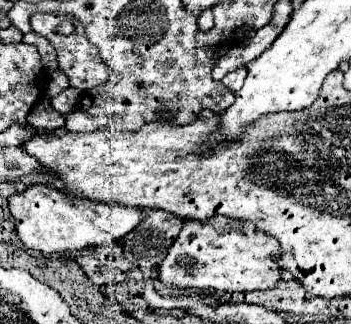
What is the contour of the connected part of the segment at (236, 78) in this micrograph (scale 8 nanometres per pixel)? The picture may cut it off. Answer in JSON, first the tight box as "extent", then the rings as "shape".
{"extent":[221,67,247,92],"shape":[[[246,67],[239,68],[236,71],[227,74],[221,80],[221,82],[223,82],[223,84],[227,86],[230,90],[236,92],[243,86],[246,75],[247,75]]]}

